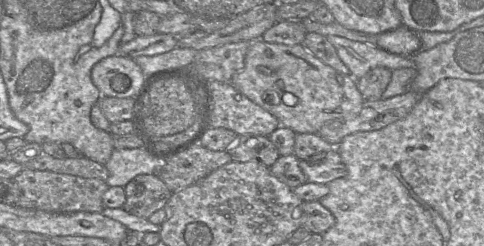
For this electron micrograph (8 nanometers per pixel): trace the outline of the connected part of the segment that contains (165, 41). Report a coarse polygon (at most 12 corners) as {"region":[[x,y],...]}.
{"region":[[170,34],[136,36],[121,44],[118,55],[135,59],[177,47]]}

